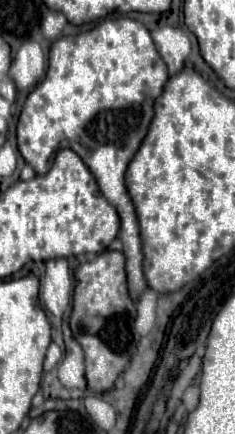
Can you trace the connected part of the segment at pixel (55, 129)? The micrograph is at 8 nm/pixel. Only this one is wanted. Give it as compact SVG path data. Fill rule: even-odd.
M124 16L108 18L96 24L94 28L80 32L76 36L62 36L50 46L46 78L28 94L22 106L20 118L18 118L18 126L16 126L18 150L24 156L24 160L34 168L36 174L48 172L58 150L72 148L84 160L90 172L96 176L96 182L102 194L108 198L108 202L116 206L120 214L120 222L122 222L120 240L124 244L128 288L130 288L132 298L136 298L146 288L146 280L142 272L140 228L138 228L134 204L130 202L130 196L124 184L124 172L148 132L148 124L154 116L154 100L162 94L166 80L168 80L166 64L160 60L160 54L152 42L152 36L144 28L144 24L132 18L124 18Z

